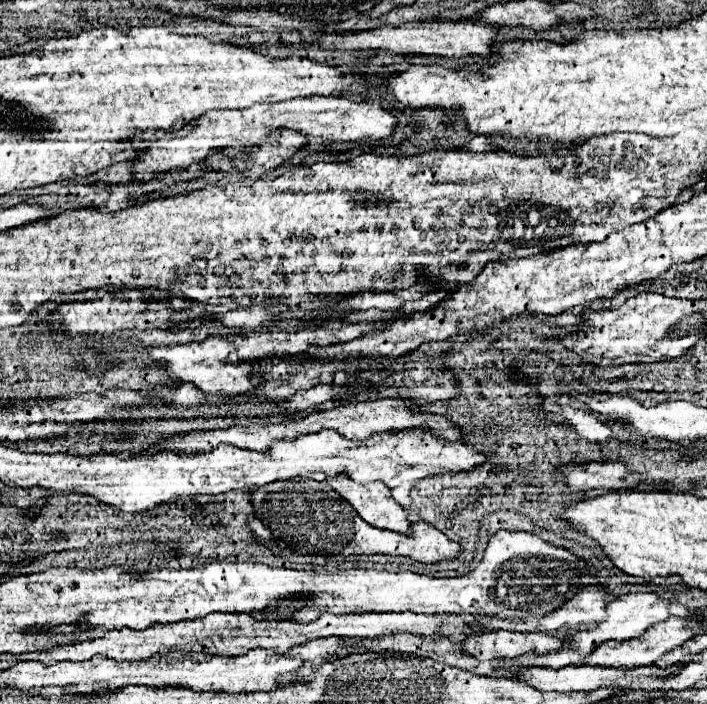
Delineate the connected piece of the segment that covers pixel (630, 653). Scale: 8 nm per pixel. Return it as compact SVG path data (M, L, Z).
M671 616L667 622L661 622L659 626L653 626L651 630L647 630L647 634L641 634L639 638L631 638L631 640L623 640L623 642L611 640L611 642L599 644L591 654L587 654L583 658L581 664L617 668L617 670L631 670L631 668L639 668L639 666L651 666L655 660L665 656L669 650L679 648L689 638L691 638L691 632L683 628L683 618L681 616Z

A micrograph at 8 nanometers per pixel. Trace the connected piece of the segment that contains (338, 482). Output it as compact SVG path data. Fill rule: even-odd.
M337 474L335 478L327 478L325 484L329 484L339 496L343 496L371 526L397 532L409 530L405 510L391 498L391 492L387 486L383 486L383 482L375 480L367 486L361 486L347 478L347 474Z

